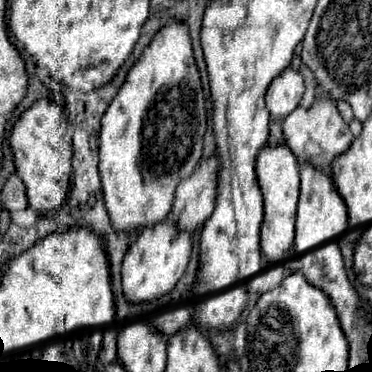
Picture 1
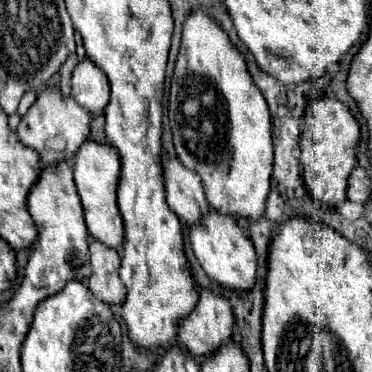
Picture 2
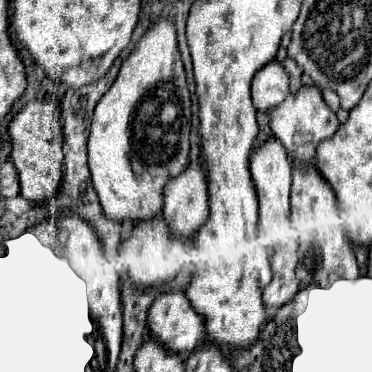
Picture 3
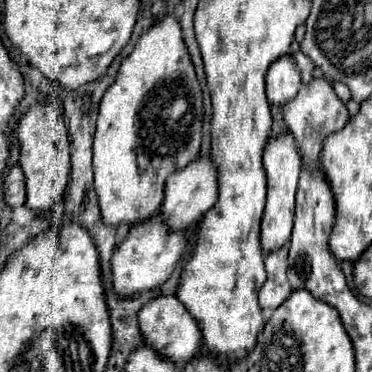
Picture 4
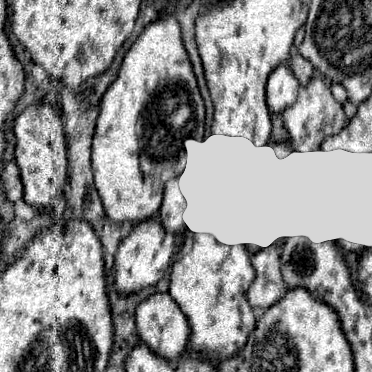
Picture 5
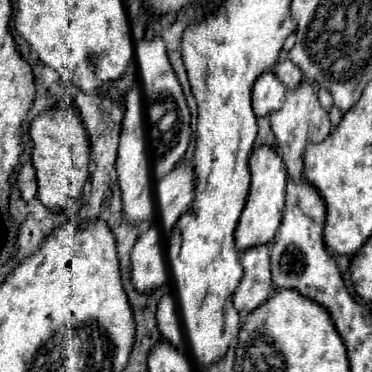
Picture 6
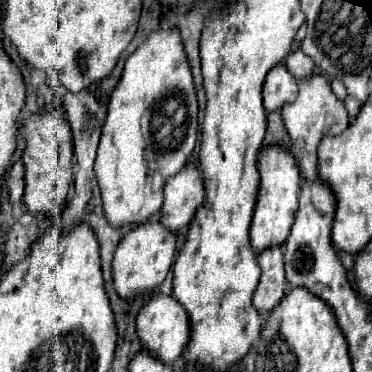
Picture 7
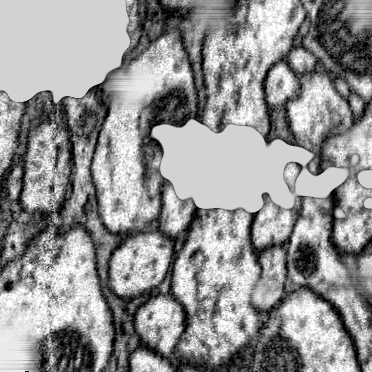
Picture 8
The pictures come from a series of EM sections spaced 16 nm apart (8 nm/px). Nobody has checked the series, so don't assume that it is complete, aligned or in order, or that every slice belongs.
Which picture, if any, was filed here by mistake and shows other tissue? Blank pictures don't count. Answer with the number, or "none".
none

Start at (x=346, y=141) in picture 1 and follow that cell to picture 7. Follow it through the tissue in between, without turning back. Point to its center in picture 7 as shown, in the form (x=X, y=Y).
(x=317, y=113)

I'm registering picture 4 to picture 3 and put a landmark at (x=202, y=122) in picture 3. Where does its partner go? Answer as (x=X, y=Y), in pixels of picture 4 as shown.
(x=217, y=114)

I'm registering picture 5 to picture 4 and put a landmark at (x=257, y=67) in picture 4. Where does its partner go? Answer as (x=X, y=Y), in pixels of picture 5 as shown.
(x=257, y=78)

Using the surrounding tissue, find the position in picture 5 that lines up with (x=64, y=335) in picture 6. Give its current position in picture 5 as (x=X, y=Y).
(x=50, y=340)

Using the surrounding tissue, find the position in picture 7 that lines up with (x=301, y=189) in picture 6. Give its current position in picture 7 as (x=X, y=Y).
(x=315, y=186)

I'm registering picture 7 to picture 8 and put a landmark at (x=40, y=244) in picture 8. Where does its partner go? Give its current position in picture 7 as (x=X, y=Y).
(x=44, y=248)

